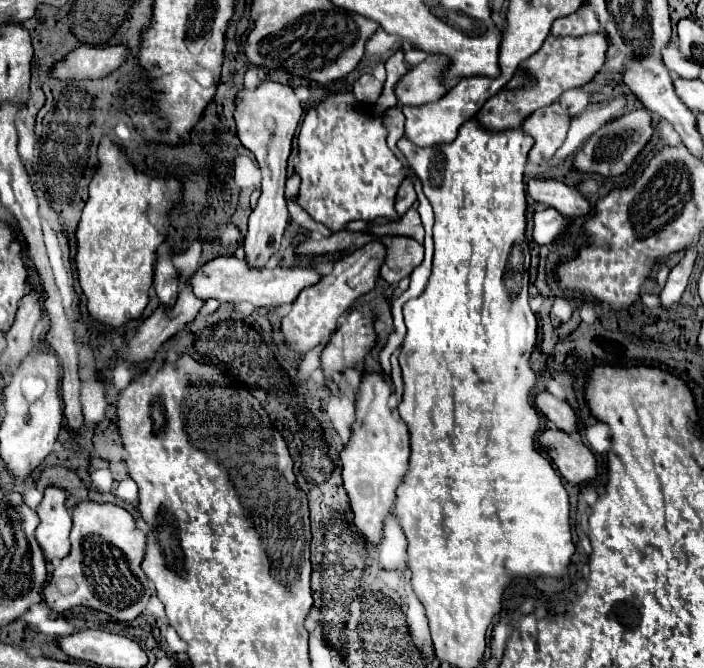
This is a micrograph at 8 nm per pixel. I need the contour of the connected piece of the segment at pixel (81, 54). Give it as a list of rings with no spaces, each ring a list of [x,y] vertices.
[[[82,45],[52,69],[52,77],[66,79],[102,79],[126,59],[126,47],[90,47]]]

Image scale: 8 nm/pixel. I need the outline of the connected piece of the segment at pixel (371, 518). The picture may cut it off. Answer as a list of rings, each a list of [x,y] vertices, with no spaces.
[[[362,373],[356,393],[356,421],[352,425],[350,441],[340,453],[344,489],[348,491],[350,507],[354,511],[352,523],[372,545],[378,545],[382,539],[384,519],[394,507],[396,487],[408,469],[410,457],[408,427],[398,413],[388,407],[390,395],[392,385],[380,373]]]

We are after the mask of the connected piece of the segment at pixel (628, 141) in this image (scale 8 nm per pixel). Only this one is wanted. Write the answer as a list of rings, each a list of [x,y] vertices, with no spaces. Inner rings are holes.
[[[648,109],[630,111],[630,113],[624,113],[622,117],[608,121],[578,149],[578,153],[572,159],[574,171],[598,173],[604,177],[624,175],[632,167],[632,163],[638,159],[638,155],[646,147],[646,143],[652,139],[652,135],[654,135],[654,123],[652,121],[654,121],[654,117]],[[592,157],[594,157],[594,161],[592,161]]]

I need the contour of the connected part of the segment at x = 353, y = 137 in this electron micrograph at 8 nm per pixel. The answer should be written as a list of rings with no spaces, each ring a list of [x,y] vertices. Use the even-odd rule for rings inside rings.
[[[351,91],[328,96],[319,103],[316,103],[314,107],[310,107],[310,109],[306,111],[306,115],[304,115],[304,123],[302,123],[300,135],[298,135],[299,161],[298,165],[296,165],[296,173],[298,173],[300,179],[302,179],[302,189],[300,189],[300,193],[298,193],[298,203],[300,203],[300,207],[302,207],[314,221],[326,225],[332,233],[342,231],[350,221],[358,221],[358,219],[362,219],[362,221],[374,221],[374,219],[384,217],[384,219],[388,219],[388,221],[398,221],[400,215],[398,215],[396,209],[394,209],[394,199],[396,199],[396,193],[398,193],[400,183],[406,179],[406,169],[404,169],[402,161],[400,161],[400,159],[390,151],[390,147],[386,145],[386,137],[388,137],[388,129],[386,129],[384,121],[380,121],[380,117],[372,115],[368,105],[358,103]]]

